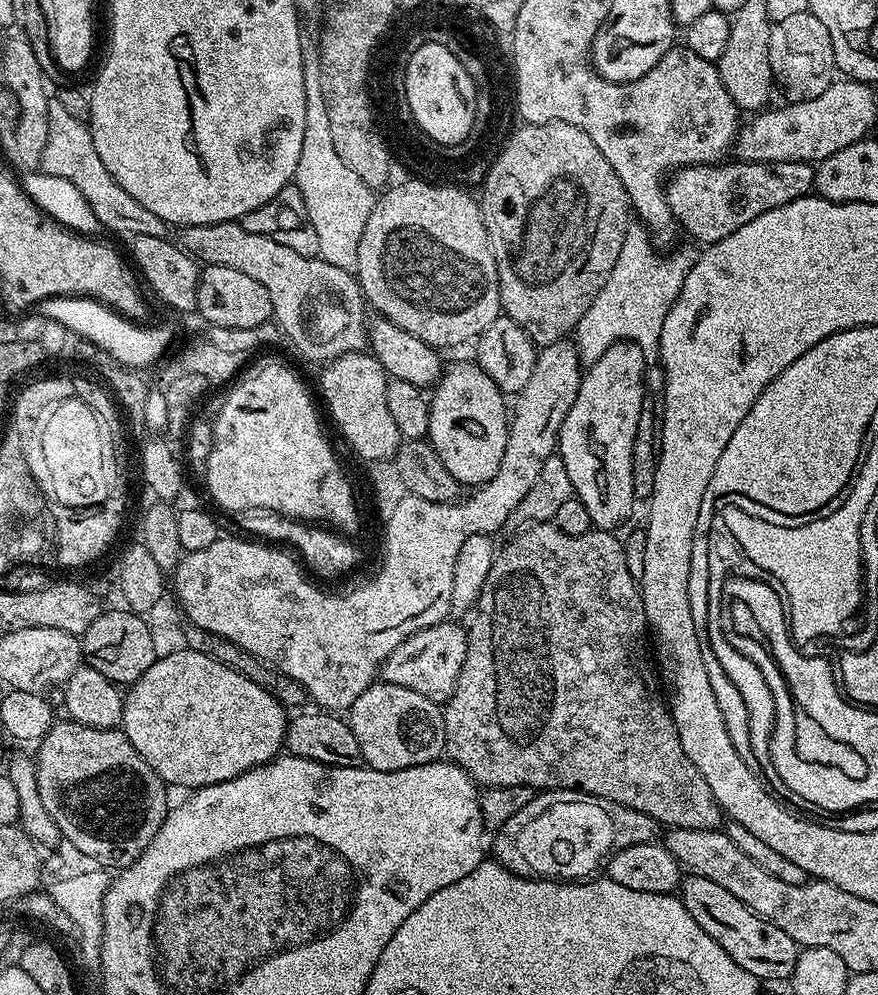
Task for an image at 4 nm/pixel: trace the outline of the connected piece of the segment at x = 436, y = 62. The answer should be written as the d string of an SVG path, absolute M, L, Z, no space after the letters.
M424 44L410 54L405 70L405 101L414 121L437 144L457 146L470 137L475 120L476 86L462 62L446 46Z

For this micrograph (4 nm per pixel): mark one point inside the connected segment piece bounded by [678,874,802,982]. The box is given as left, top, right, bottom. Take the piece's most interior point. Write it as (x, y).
(754, 942)

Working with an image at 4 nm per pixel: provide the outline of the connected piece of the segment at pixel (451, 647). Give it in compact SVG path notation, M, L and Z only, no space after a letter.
M452 623L435 624L406 638L406 642L402 642L402 646L398 646L398 650L386 658L382 669L383 683L406 686L406 690L414 690L422 694L422 698L430 698L430 702L441 706L447 704L456 688L462 662L466 662L468 645L467 631Z

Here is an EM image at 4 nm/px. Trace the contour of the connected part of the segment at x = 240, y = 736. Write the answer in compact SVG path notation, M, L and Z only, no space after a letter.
M184 647L182 650L178 650L177 653L166 654L157 658L150 666L150 670L146 670L146 674L142 674L142 678L138 678L135 684L127 689L124 696L122 731L125 738L130 742L130 746L134 746L134 750L138 750L138 754L143 760L164 779L165 785L173 786L172 784L177 784L180 788L195 790L218 782L226 782L238 774L249 772L249 770L258 767L260 764L269 764L271 760L276 759L277 756L281 755L284 748L284 735L288 729L289 719L290 716L285 706L280 704L273 692L263 688L256 682L250 681L249 678L244 678L237 670L222 665L222 663L215 661L214 658L195 653L194 650Z

